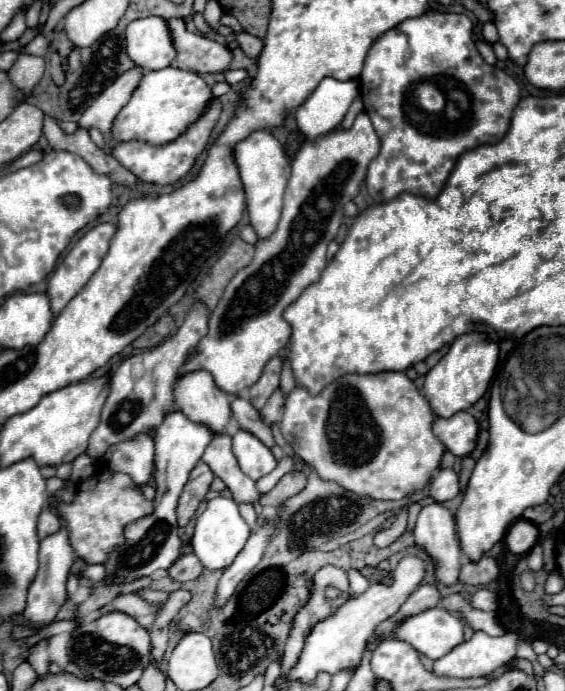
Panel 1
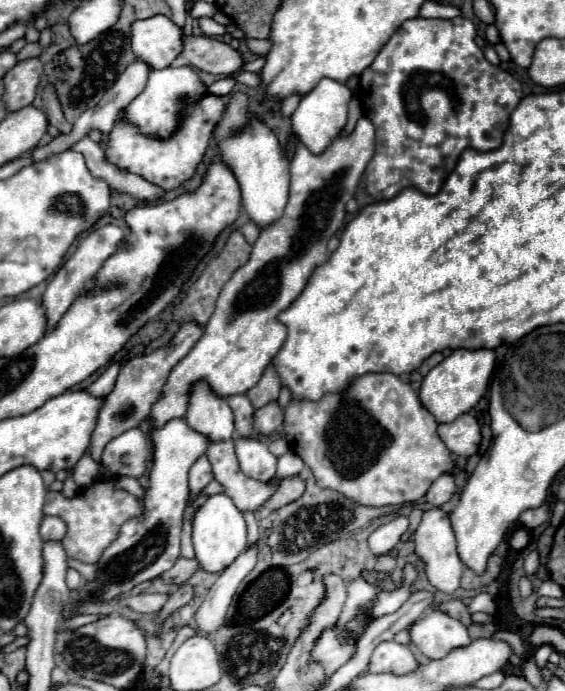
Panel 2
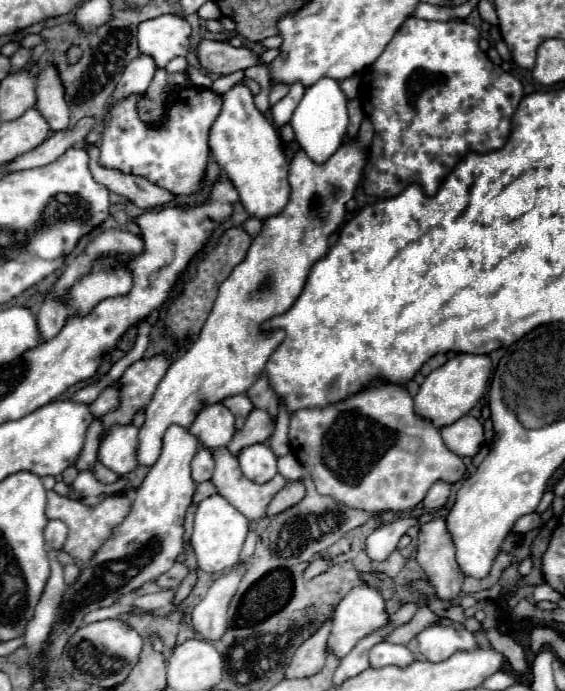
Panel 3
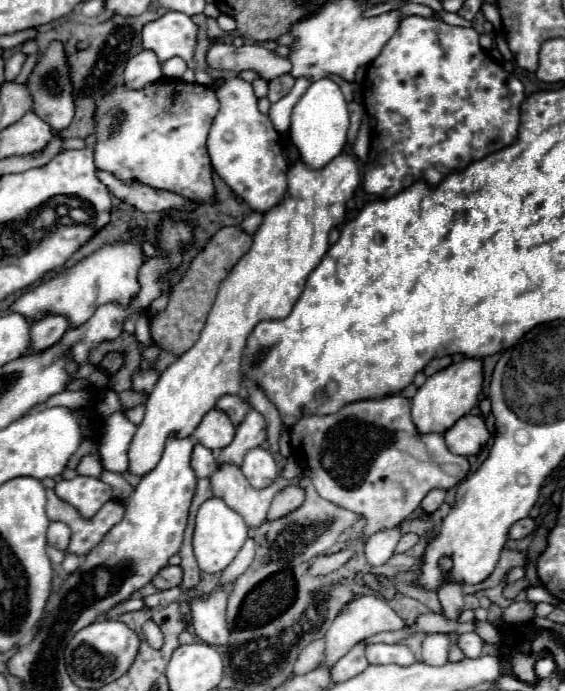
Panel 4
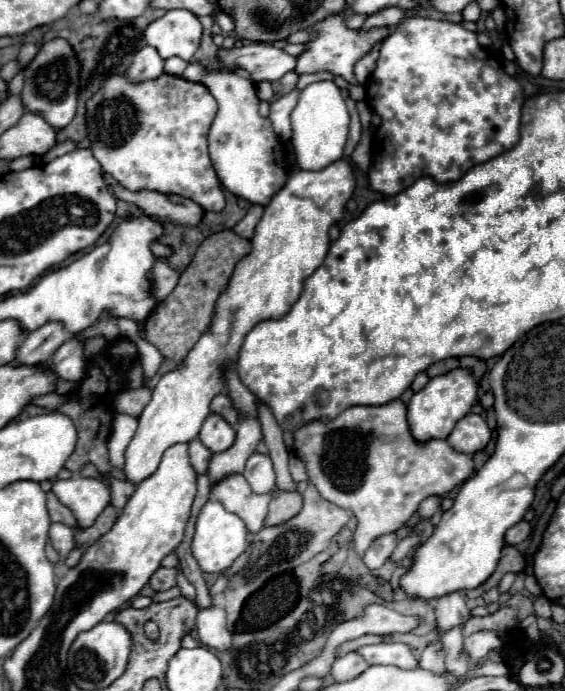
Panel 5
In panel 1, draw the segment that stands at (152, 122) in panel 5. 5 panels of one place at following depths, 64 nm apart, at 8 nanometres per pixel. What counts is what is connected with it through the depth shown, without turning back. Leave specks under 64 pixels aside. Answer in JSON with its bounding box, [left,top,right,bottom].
[112,98,220,184]

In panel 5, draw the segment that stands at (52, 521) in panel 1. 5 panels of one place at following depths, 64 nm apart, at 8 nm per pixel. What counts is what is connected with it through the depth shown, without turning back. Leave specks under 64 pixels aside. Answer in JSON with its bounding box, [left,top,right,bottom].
[50,524,74,560]

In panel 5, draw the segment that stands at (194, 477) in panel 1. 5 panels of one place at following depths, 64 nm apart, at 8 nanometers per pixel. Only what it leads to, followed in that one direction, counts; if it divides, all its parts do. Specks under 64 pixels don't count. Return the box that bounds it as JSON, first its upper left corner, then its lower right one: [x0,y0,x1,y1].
[190,438,212,474]

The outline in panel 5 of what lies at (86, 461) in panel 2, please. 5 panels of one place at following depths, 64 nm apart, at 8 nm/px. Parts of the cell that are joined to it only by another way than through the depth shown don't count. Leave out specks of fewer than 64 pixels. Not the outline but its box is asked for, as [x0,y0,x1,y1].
[52,476,110,528]

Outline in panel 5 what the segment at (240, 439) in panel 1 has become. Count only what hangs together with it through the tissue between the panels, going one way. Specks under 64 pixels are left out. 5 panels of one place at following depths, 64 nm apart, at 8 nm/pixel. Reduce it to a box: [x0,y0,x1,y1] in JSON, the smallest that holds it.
[244,452,276,494]

